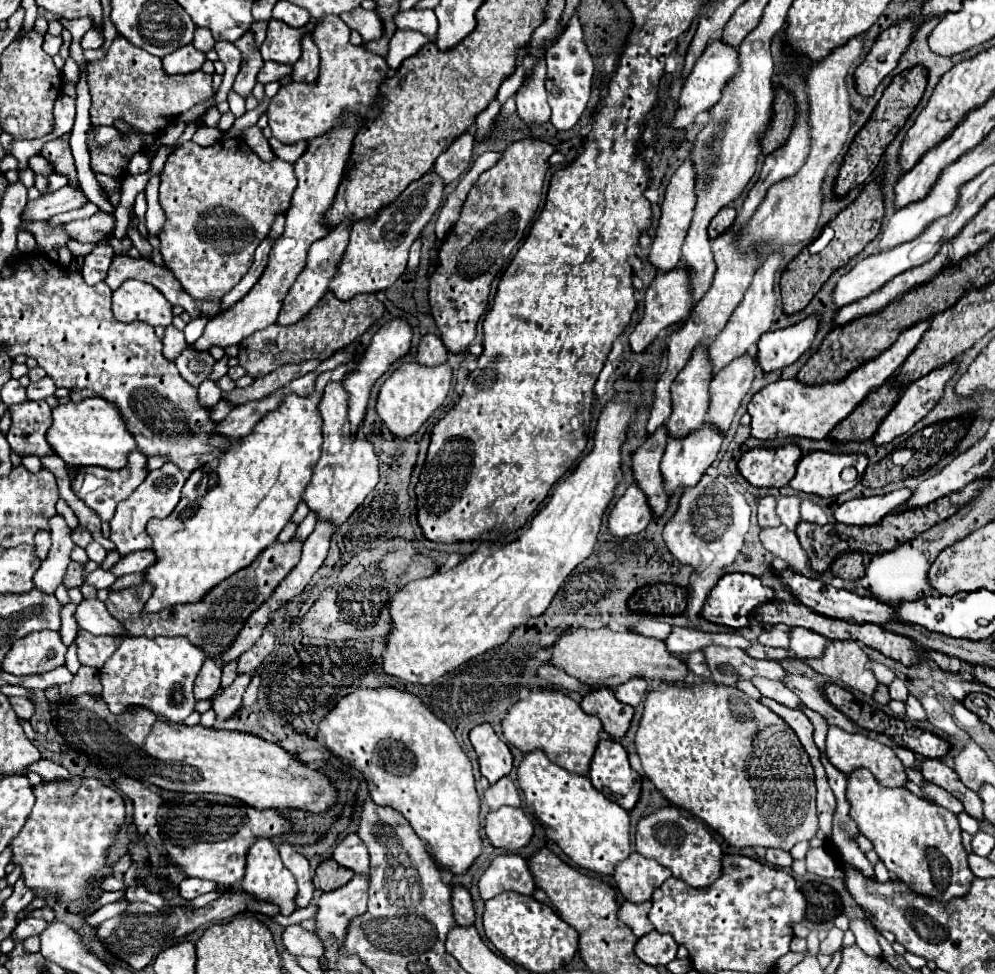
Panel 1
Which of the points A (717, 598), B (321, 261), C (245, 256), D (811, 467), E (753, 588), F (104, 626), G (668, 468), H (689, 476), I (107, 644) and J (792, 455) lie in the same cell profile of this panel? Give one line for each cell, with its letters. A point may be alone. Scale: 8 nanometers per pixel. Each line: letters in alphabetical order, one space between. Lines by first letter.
A E
B
C
D
F
G H
I
J

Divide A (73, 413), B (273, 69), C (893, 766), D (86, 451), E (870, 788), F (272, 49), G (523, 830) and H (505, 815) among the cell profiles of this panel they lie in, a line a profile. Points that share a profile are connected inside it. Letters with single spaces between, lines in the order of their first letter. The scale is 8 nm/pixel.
A D
B
C
E
F
G H

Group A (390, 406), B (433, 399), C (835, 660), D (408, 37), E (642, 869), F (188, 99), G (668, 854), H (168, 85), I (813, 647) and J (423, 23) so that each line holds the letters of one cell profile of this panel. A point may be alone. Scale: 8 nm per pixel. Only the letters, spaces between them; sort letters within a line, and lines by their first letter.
A B
C
D
E
F H
G
I
J

